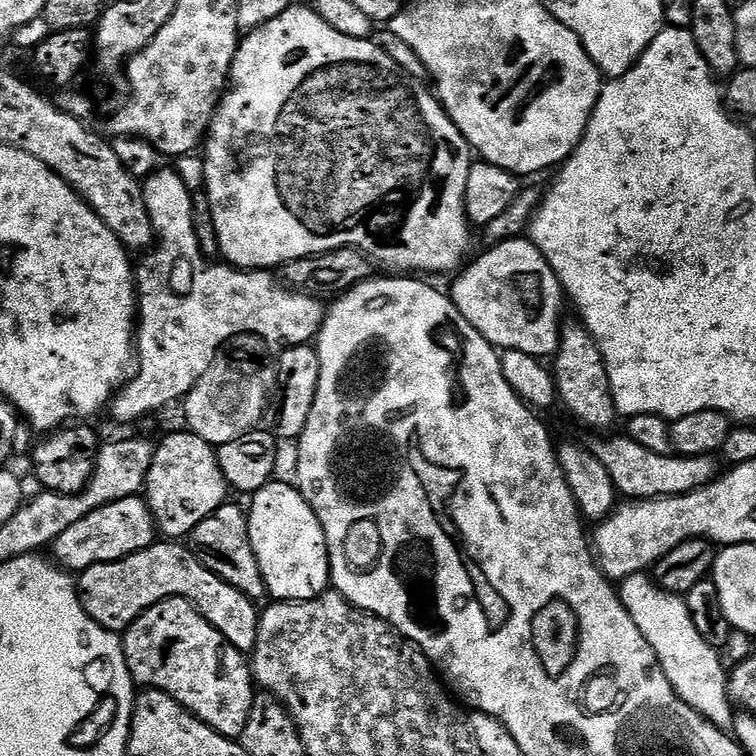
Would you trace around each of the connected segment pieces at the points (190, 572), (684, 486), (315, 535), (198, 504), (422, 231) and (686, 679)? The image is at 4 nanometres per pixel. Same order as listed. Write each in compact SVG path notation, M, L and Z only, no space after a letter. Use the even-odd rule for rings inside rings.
M153 542L149 548L138 550L112 564L90 566L86 571L79 573L78 591L86 614L91 620L107 628L109 632L123 633L147 608L154 606L159 600L180 596L184 600L189 600L237 650L251 654L256 649L260 625L260 612L257 605L247 600L234 586L230 586L225 580L206 570L206 566L202 566L202 562L192 553L191 548L180 542Z
M626 434L611 436L597 439L600 441L591 445L590 451L598 458L598 462L602 462L602 466L606 466L612 485L621 497L653 500L659 496L684 496L687 492L705 488L718 475L712 456L663 456L654 454L654 450L646 450L646 446L638 446L638 442ZM608 438L609 440L604 440Z
M289 484L262 486L262 490L251 493L252 505L246 508L250 546L254 546L269 597L276 602L312 600L330 588L328 543L322 522L318 522L299 487Z
M172 432L156 444L156 453L142 489L152 511L159 535L164 538L184 538L214 510L229 499L230 489L218 466L216 448L192 432Z
M293 6L260 28L251 29L241 39L232 63L230 80L230 87L225 91L224 99L220 101L216 115L212 117L212 124L208 127L202 159L203 191L208 193L214 230L217 231L217 241L220 243L219 255L232 267L241 270L272 270L290 260L317 256L339 248L359 248L379 267L381 264L389 268L392 274L455 273L465 263L464 255L472 244L473 232L468 223L468 212L464 208L464 195L474 163L473 149L444 111L444 105L439 99L431 91L428 93L423 83L404 75L394 58L390 58L390 54L382 51L375 42L371 39L355 40L339 33L319 16L315 7Z
M648 574L628 576L619 581L618 595L634 626L638 626L646 642L650 642L672 689L715 728L731 729L734 724L734 705L728 694L725 661L721 653L712 648L710 642L702 638L702 634L698 634L698 626L694 626L694 618L690 618L687 599L674 592L663 592Z

